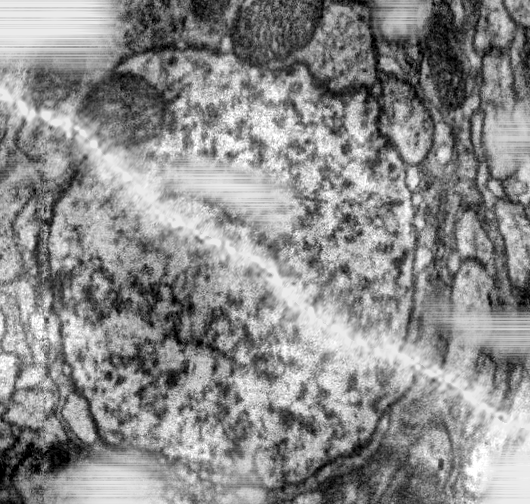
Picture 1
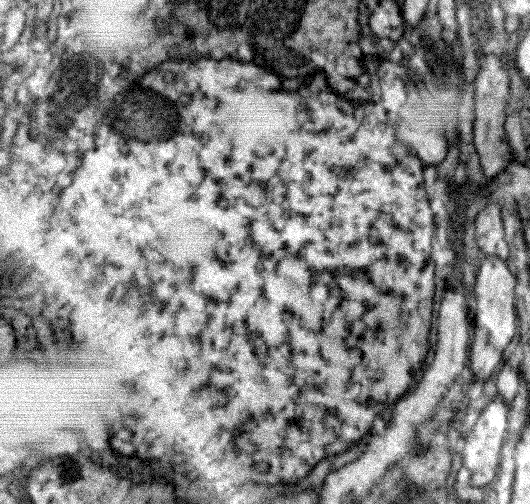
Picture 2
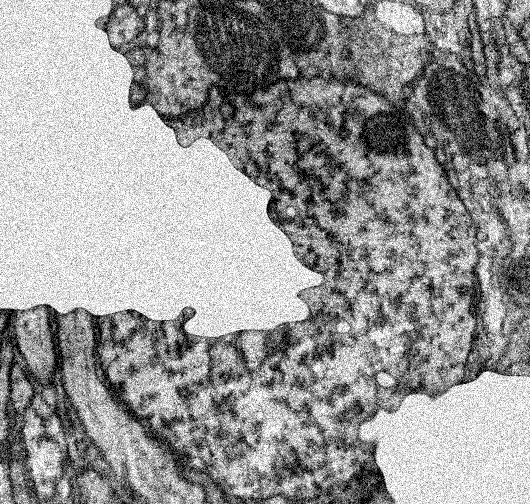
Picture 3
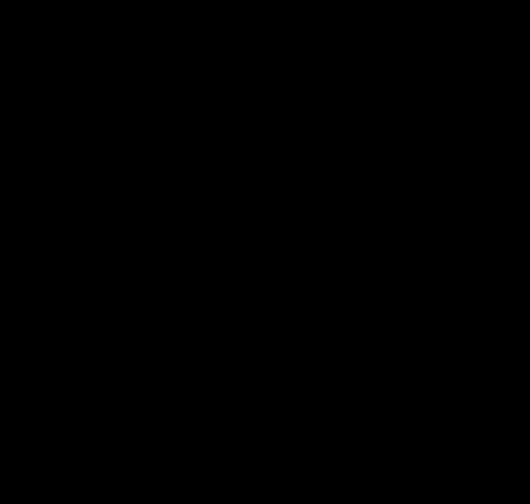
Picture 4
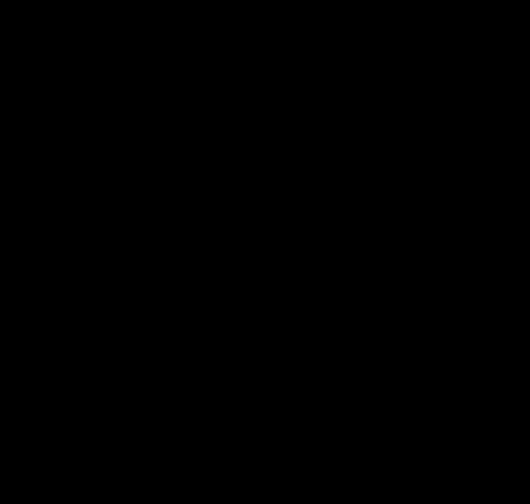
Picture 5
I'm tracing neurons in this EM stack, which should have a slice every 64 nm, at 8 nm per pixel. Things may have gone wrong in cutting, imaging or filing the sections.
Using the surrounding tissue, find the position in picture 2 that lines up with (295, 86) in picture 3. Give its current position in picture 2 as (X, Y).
(235, 70)

